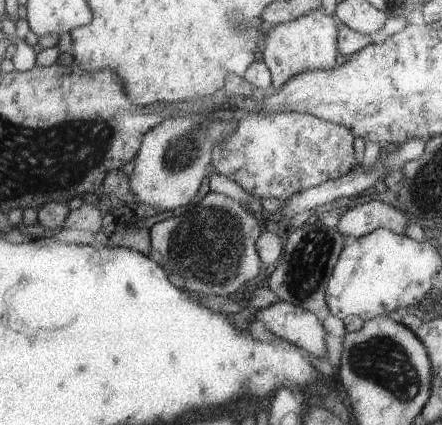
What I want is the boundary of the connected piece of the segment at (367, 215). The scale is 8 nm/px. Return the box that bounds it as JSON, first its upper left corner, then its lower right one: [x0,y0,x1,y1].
[332,200,409,241]

